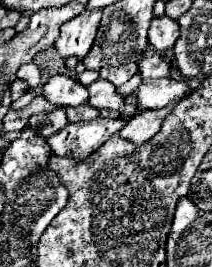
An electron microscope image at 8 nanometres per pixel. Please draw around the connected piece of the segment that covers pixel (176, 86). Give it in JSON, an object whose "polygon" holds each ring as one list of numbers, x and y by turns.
{"polygon":[[170,77,166,79,152,79,142,81,136,89,136,97,140,107,144,109,162,109,178,99,186,97,190,93,190,87,186,81,174,81]]}

